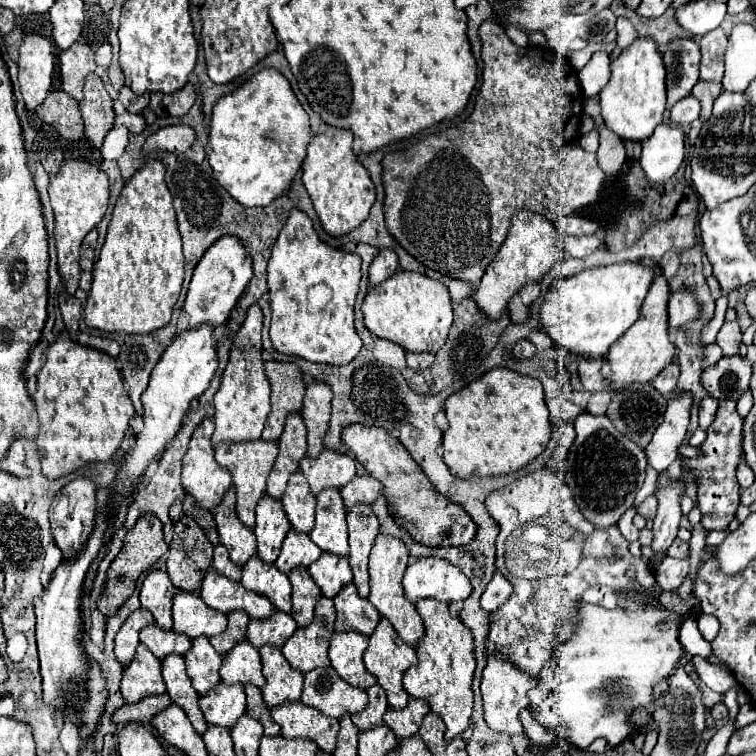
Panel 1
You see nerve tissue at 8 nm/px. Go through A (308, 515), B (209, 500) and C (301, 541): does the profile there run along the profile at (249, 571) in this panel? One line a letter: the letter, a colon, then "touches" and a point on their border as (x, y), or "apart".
A: apart
B: apart
C: touches (279, 570)

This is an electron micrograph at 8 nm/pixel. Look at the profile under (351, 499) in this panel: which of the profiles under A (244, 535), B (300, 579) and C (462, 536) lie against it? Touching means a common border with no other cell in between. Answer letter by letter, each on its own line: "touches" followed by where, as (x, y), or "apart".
A: apart
B: apart
C: touches (376, 480)

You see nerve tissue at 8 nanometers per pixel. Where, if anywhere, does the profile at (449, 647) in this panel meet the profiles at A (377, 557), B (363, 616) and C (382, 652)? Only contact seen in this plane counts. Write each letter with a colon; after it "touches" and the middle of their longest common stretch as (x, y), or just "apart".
A: touches (422, 623)
B: apart
C: touches (406, 670)

